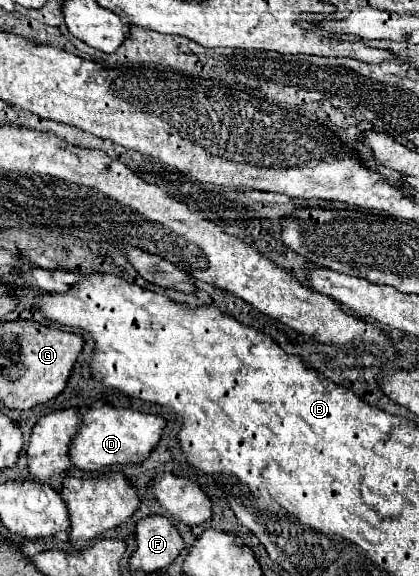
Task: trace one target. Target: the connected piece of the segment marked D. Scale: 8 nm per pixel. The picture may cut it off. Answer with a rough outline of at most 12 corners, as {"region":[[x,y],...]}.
{"region":[[105,405],[83,415],[71,463],[83,471],[149,457],[165,419]]}

